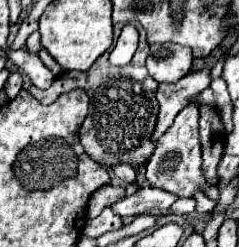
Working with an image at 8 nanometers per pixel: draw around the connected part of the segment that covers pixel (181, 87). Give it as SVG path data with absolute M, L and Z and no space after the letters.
M203 68L199 72L187 74L175 84L159 84L157 100L159 100L159 118L157 128L153 132L153 140L161 138L163 132L171 126L173 118L205 88L211 84L211 68Z

